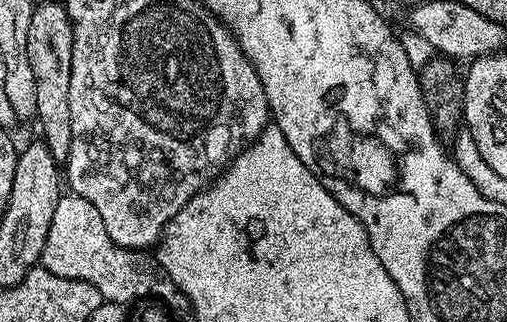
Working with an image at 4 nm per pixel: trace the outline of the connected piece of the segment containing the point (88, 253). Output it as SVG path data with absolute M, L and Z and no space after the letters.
M75 195L61 196L58 207L54 207L54 217L50 219L50 229L46 231L39 264L54 275L78 279L98 287L108 303L139 302L152 295L150 293L162 282L153 254L115 245L110 235L106 235L106 227L98 211L94 211L94 203L86 203L86 199Z

